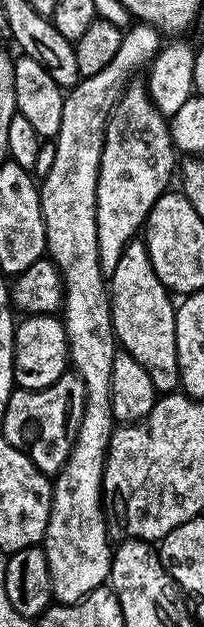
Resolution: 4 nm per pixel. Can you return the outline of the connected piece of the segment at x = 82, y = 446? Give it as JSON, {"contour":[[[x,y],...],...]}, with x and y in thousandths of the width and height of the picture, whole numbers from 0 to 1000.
{"contour":[[[667,35],[657,40],[618,45],[603,49],[603,64],[593,65],[593,78],[574,78],[574,85],[554,91],[554,97],[534,97],[534,104],[515,104],[515,110],[495,110],[495,116],[456,116],[451,120],[412,120],[363,139],[343,140],[314,150],[309,172],[299,174],[299,206],[270,214],[265,226],[275,231],[275,250],[260,255],[260,263],[245,265],[235,279],[201,285],[201,297],[191,301],[191,319],[201,321],[201,340],[221,352],[221,378],[230,380],[225,405],[279,423],[279,429],[309,443],[309,488],[299,491],[299,507],[309,512],[309,523],[328,533],[328,565],[338,568],[343,584],[358,587],[363,596],[397,601],[397,608],[417,614],[417,652],[397,665],[397,678],[387,689],[368,699],[358,716],[338,722],[338,729],[319,735],[319,742],[289,750],[289,756],[265,759],[260,775],[250,780],[250,817],[240,818],[240,837],[211,852],[211,864],[201,868],[221,888],[240,895],[240,920],[250,922],[250,947],[284,960],[299,962],[373,962],[382,955],[412,955],[436,946],[456,946],[456,939],[510,935],[529,928],[544,915],[544,887],[554,884],[554,866],[525,861],[525,847],[534,848],[534,834],[515,826],[505,812],[505,750],[515,748],[515,735],[525,734],[525,711],[544,702],[544,689],[554,686],[554,670],[544,667],[544,596],[554,595],[554,569],[574,558],[574,542],[564,537],[564,526],[544,517],[544,480],[534,475],[534,458],[515,450],[515,440],[495,423],[485,421],[485,386],[475,384],[475,289],[485,287],[485,265],[495,263],[495,244],[505,242],[505,226],[515,225],[515,212],[525,211],[525,195],[559,177],[574,161],[603,152],[603,144],[623,140],[627,132],[667,124],[662,113],[696,115],[706,108],[735,102],[740,96],[779,86],[789,80],[789,51],[750,40],[725,37]]]}

